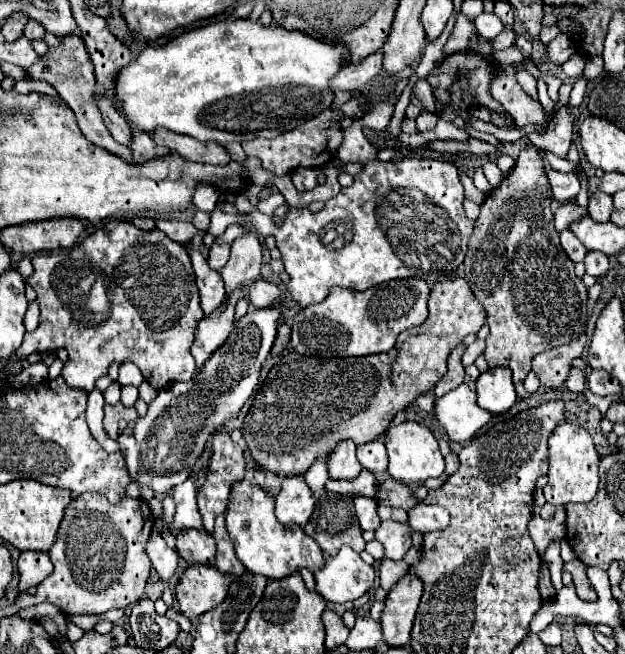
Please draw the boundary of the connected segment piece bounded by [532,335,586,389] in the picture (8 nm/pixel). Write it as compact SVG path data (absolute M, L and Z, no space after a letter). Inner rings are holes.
M586 335L570 341L568 345L560 345L546 353L540 353L532 359L532 371L540 379L540 387L544 389L562 389L568 381L572 359L580 357L584 351Z

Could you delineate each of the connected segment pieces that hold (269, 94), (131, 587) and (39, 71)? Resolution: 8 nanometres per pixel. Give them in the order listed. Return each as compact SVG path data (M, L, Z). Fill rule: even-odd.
M248 19L218 21L180 33L164 45L146 47L134 63L116 73L112 103L134 127L146 133L164 127L198 141L216 141L222 145L258 137L272 139L318 117L322 109L330 107L334 95L328 89L328 81L342 67L344 57L348 57L348 51L342 45L316 41L300 31L292 33L274 25L262 27L258 21Z
M84 493L76 497L68 509L64 511L64 521L60 523L56 543L48 551L50 561L54 563L54 573L46 577L36 589L32 603L54 603L64 615L100 615L114 607L128 607L142 599L144 587L150 575L148 553L144 553L144 545L152 533L154 517L144 499L124 497L122 503L112 505L100 493Z
M76 35L62 37L60 47L52 47L46 57L40 57L40 61L28 69L28 75L32 79L48 81L48 83L52 83L56 87L60 97L74 109L78 125L80 125L84 137L90 143L94 143L94 145L98 145L102 149L110 149L110 153L114 153L116 157L134 163L130 149L120 145L120 143L116 143L116 141L112 141L112 135L108 133L108 129L106 129L106 125L102 121L102 115L100 115L100 111L96 107L96 77L94 77L94 67L92 67L92 61L90 61L88 53L86 53L84 41L80 37L76 37Z

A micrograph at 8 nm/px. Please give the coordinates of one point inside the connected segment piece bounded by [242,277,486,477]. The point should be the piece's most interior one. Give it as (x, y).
(306, 406)

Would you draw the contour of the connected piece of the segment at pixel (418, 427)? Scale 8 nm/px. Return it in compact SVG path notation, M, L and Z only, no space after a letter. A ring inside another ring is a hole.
M402 421L398 425L390 425L386 433L386 449L388 449L388 473L400 483L424 483L428 477L440 477L444 473L444 457L438 449L438 441L432 431L416 421Z

